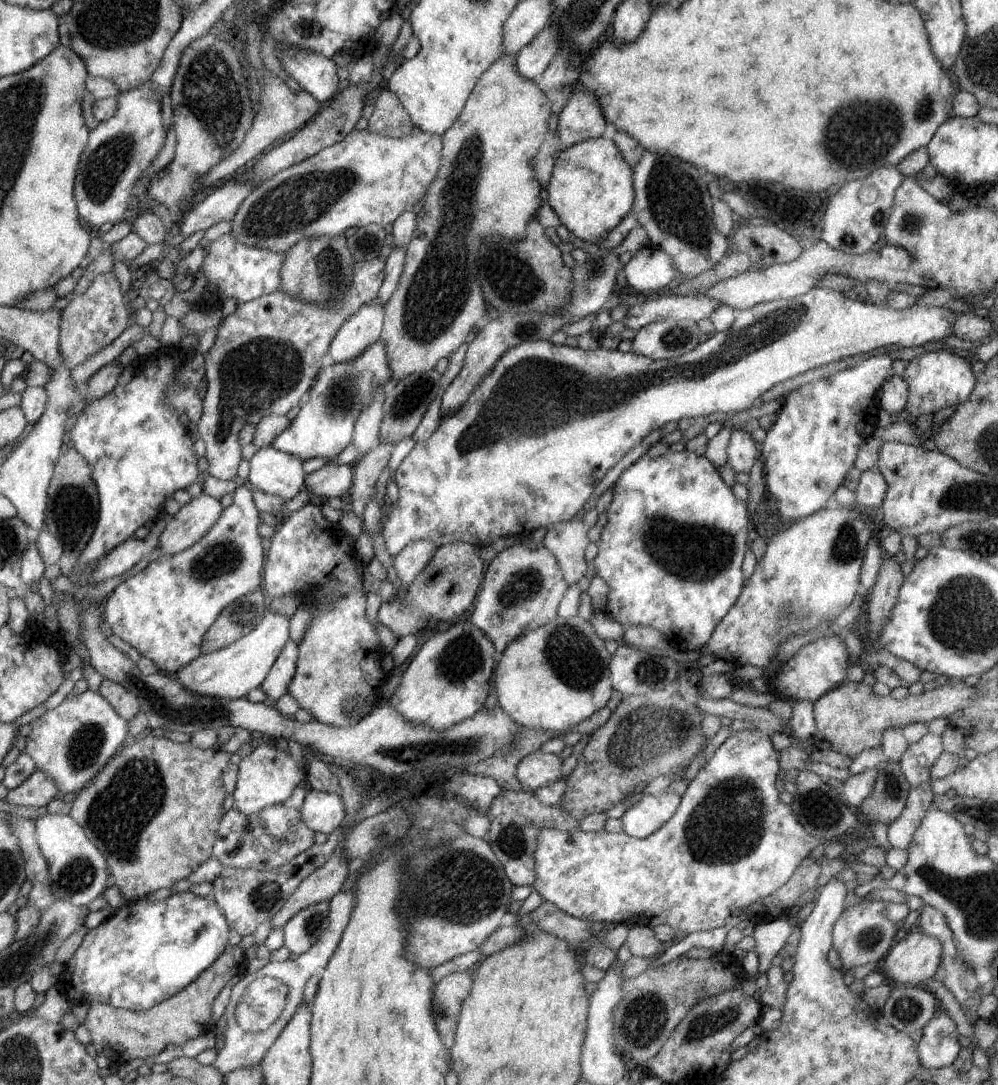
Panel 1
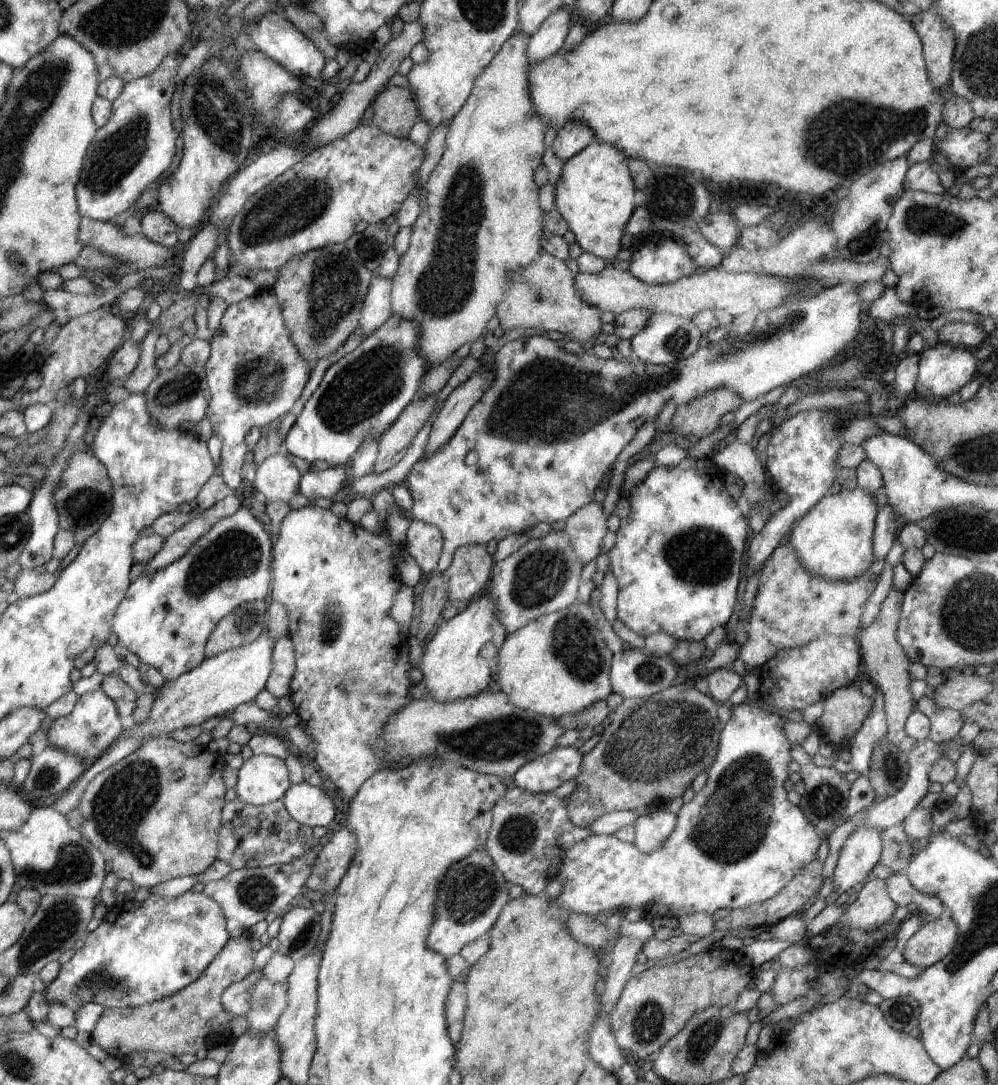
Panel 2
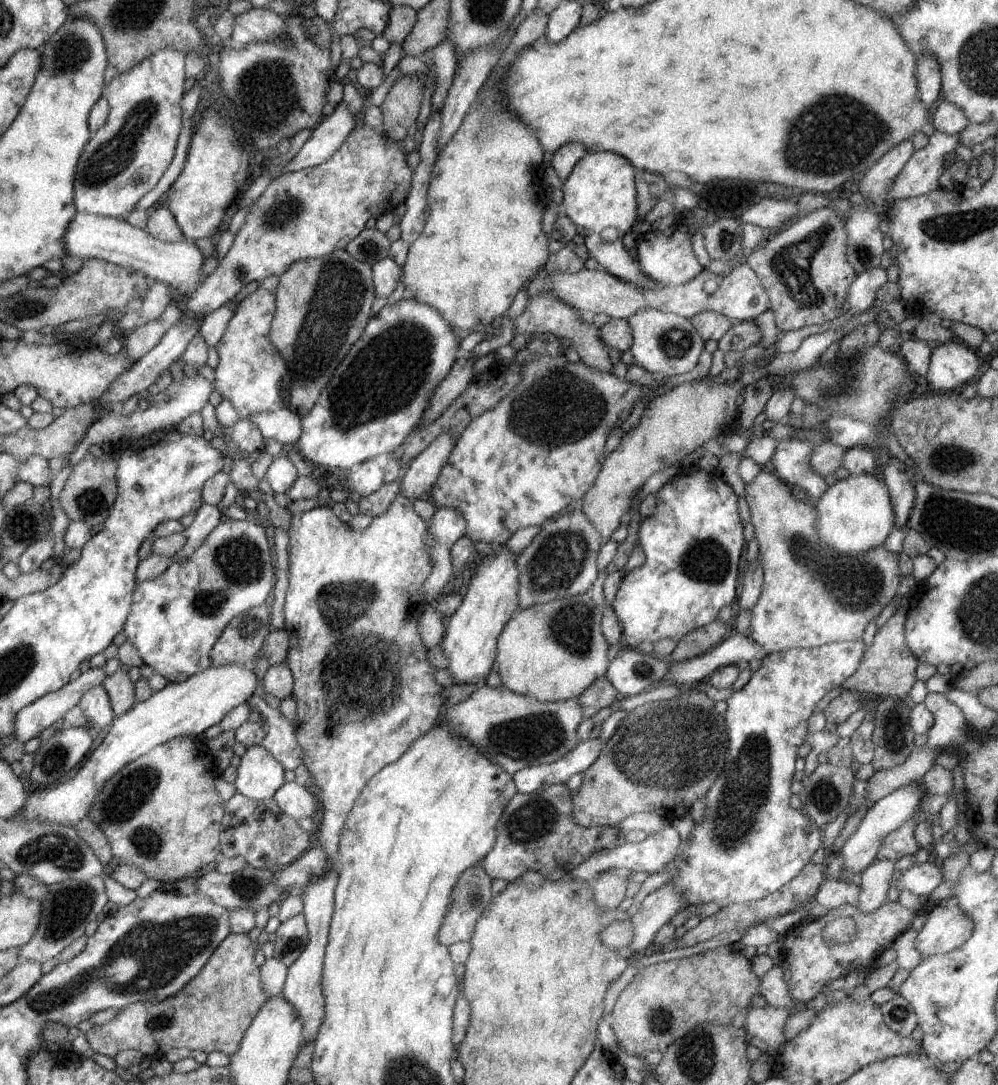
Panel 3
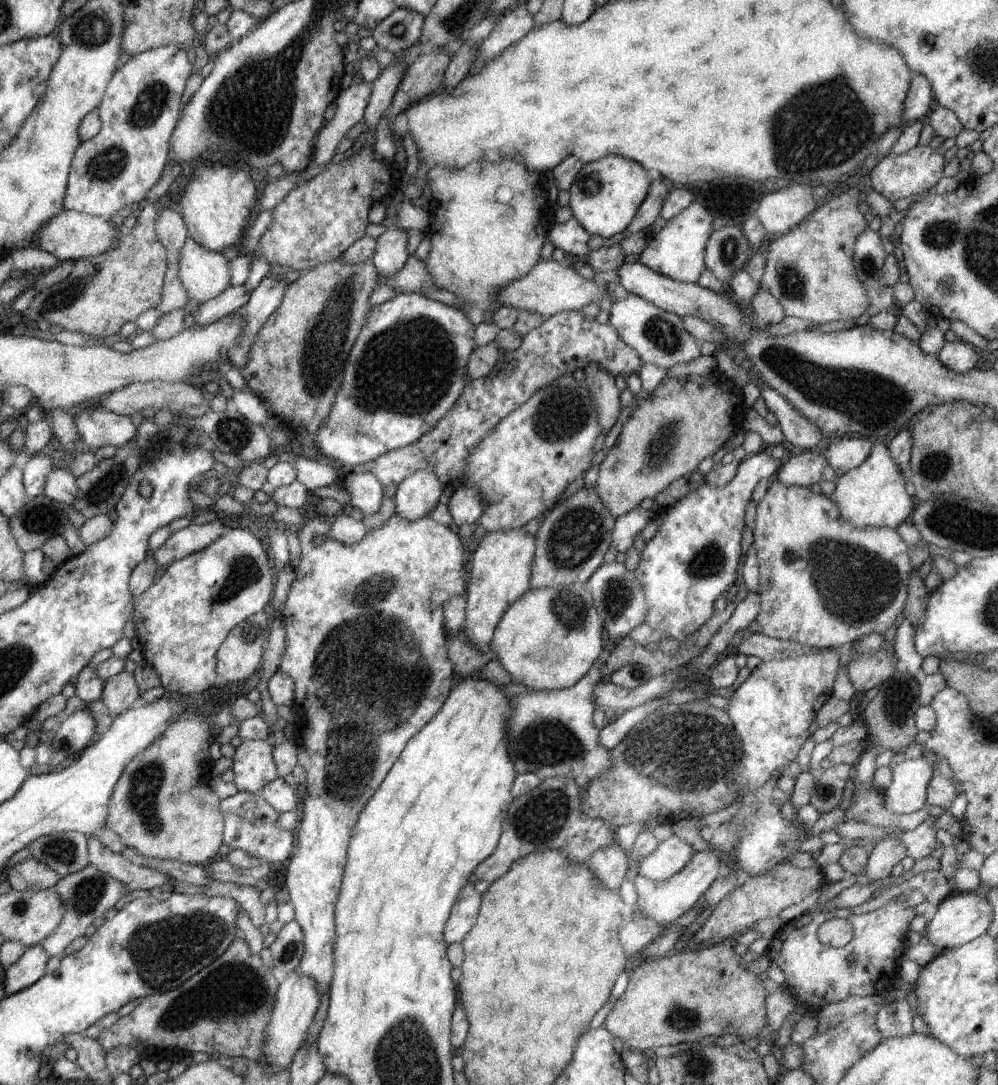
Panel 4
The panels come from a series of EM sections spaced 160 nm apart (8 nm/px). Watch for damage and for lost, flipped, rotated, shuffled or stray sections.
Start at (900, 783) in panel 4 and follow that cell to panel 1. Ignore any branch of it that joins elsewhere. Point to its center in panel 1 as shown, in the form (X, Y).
(830, 1044)

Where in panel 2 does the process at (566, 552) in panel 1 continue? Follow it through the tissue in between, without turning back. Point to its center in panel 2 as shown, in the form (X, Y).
(587, 527)

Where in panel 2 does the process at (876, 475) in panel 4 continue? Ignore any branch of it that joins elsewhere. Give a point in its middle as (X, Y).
(834, 539)

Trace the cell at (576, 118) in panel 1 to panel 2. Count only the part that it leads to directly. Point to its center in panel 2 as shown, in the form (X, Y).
(574, 137)

